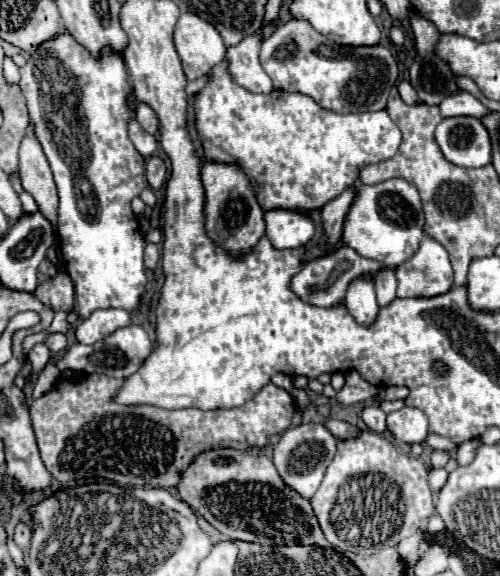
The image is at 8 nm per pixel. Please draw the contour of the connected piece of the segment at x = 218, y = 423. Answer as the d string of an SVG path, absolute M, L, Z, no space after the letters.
M90 374L88 378L58 378L54 388L32 402L30 416L36 432L40 458L48 472L62 484L78 480L108 480L120 486L154 486L154 488L174 488L180 474L190 466L190 462L204 450L212 448L262 448L268 438L282 434L296 412L296 402L290 392L274 386L272 382L264 386L254 398L244 402L244 406L230 410L162 410L156 406L126 406L116 402L116 394L124 384L122 378L108 378L104 374Z

